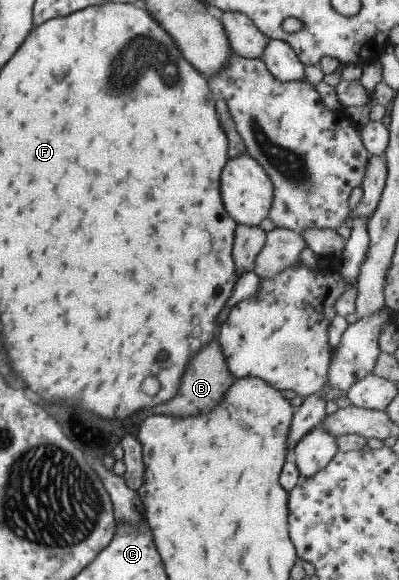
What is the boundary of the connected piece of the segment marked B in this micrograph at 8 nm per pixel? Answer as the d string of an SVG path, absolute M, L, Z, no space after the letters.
M213 339L211 343L207 343L205 347L201 347L187 363L185 373L181 377L181 387L177 389L175 397L171 397L169 401L169 415L177 415L177 417L195 417L199 413L207 413L211 411L215 405L219 405L219 401L223 399L225 391L229 389L229 385L233 383L236 377L233 377L227 371L227 365L223 361L221 349L217 345L217 341Z

